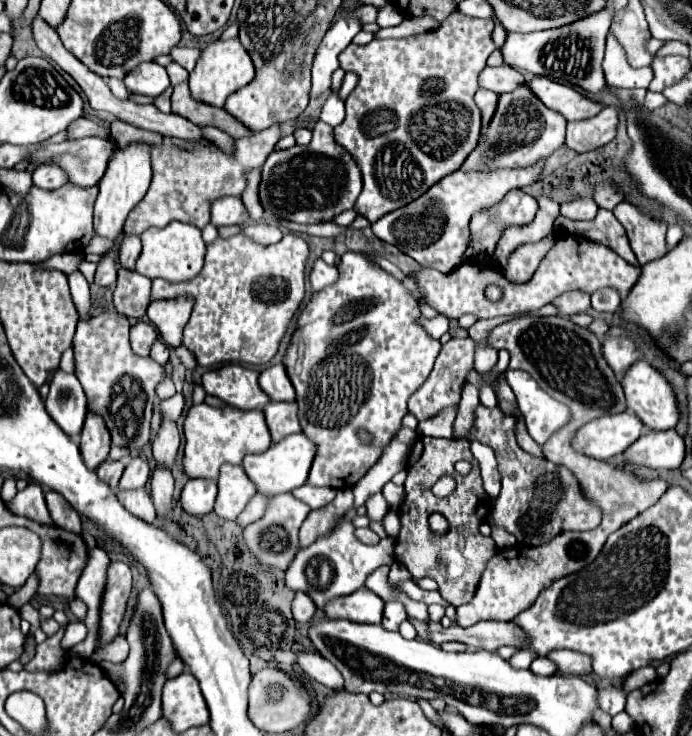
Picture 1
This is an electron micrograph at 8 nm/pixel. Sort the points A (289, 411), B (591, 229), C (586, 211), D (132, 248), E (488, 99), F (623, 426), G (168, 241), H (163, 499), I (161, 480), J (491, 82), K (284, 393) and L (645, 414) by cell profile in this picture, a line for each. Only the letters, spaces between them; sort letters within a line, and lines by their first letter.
A
B
C
D
E
F
G
H I
J
K
L

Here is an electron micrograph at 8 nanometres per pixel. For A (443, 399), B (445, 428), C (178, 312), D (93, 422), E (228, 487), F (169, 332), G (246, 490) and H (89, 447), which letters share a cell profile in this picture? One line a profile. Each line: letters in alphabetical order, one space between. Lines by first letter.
A
B
C F
D H
E G

